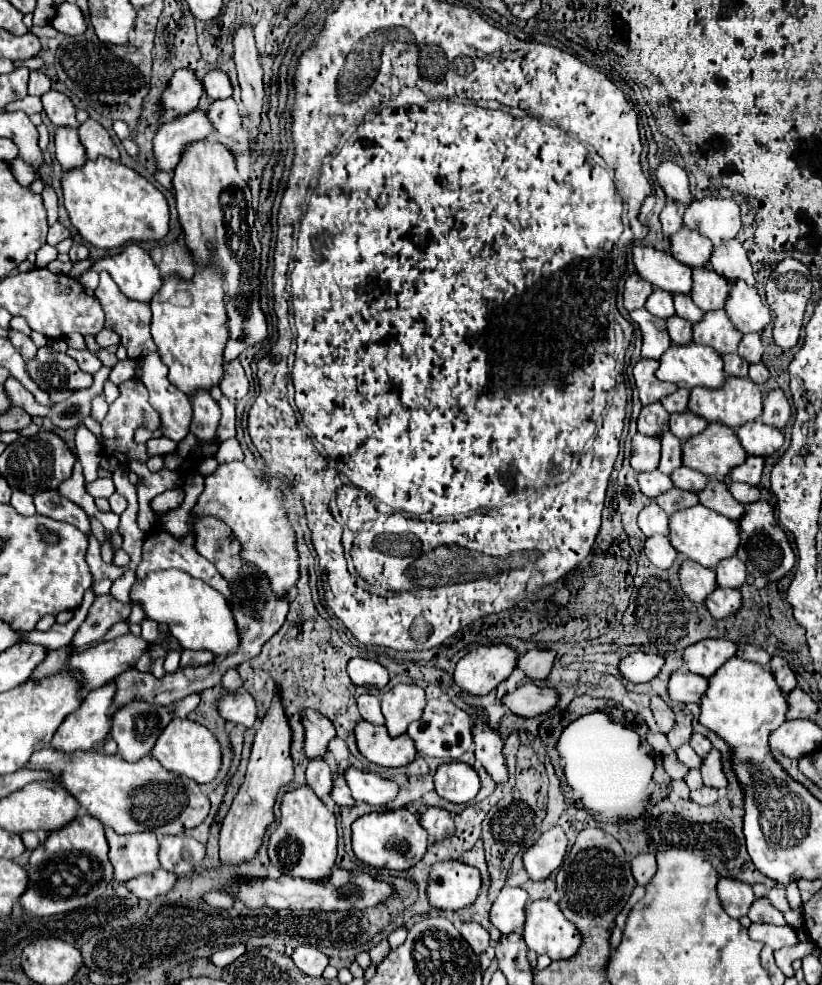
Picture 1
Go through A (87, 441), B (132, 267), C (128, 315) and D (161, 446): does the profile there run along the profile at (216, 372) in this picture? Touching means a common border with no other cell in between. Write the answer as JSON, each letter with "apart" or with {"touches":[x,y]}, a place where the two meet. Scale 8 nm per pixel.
{"A":"apart","B":{"touches":[157,292]},"C":{"touches":[150,328]},"D":"apart"}

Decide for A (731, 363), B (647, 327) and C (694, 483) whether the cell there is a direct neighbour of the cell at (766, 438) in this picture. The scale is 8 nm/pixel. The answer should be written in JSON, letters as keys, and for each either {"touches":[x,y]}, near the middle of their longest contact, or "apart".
{"A":"apart","B":"apart","C":"apart"}

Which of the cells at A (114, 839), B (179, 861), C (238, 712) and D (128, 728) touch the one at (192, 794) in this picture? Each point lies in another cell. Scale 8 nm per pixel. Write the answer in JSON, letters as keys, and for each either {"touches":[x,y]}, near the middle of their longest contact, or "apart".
{"A":{"touches":[132,833]},"B":{"touches":[173,834]},"C":"apart","D":{"touches":[131,761]}}

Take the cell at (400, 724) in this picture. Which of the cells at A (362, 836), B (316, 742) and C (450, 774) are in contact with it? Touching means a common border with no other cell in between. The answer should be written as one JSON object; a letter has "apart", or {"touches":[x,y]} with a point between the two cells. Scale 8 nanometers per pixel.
{"A":"apart","B":"apart","C":"apart"}

